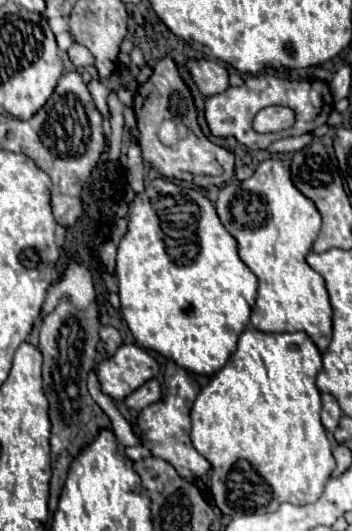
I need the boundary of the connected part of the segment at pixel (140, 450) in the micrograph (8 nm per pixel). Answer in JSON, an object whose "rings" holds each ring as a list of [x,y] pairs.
{"rings":[[[141,444],[135,447],[126,447],[124,450],[126,456],[130,458],[132,461],[139,461],[142,458],[152,456],[152,453]]]}

